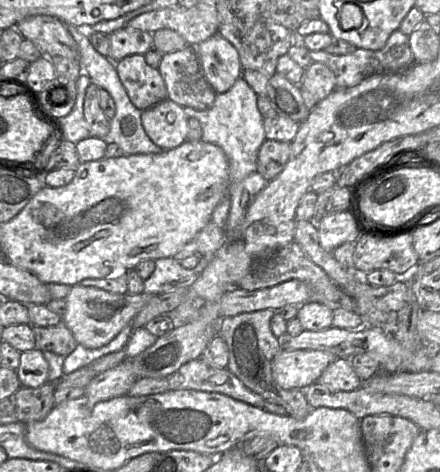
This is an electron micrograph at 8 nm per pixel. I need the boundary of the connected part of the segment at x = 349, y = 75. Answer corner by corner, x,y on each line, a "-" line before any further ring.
399,29
388,38
385,46
380,50
357,48
347,55
332,55
325,50
310,51
312,62
323,63
330,68
336,76
336,88
349,88
358,85
363,79
373,74
399,73
409,69
414,63
414,56
410,48
409,35

